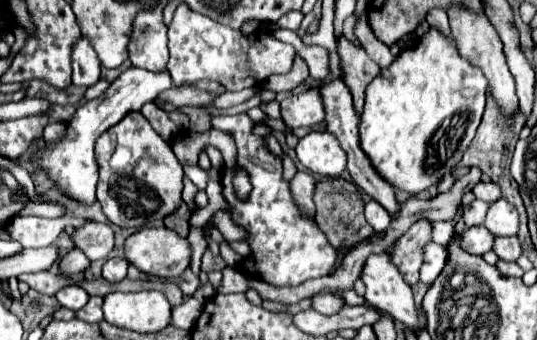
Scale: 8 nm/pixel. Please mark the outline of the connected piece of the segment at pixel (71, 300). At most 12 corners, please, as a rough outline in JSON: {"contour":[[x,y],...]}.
{"contour":[[65,286],[55,294],[63,308],[77,312],[89,294],[81,286]]}

